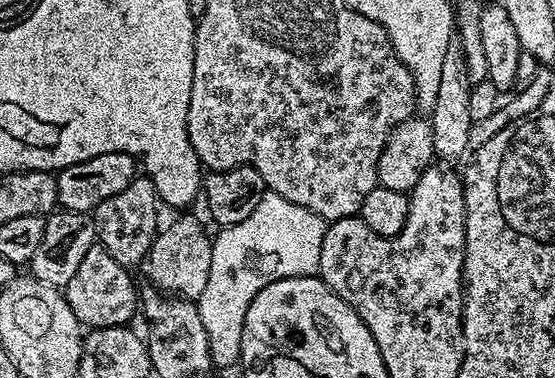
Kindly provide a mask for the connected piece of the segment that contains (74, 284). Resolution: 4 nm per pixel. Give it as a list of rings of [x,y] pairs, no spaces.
[[[96,244],[85,252],[85,260],[81,260],[81,268],[77,268],[77,276],[69,280],[65,287],[67,303],[73,308],[73,316],[84,327],[127,326],[135,310],[140,309],[141,294],[135,291],[135,282],[131,279],[132,271],[123,266],[103,246]]]

